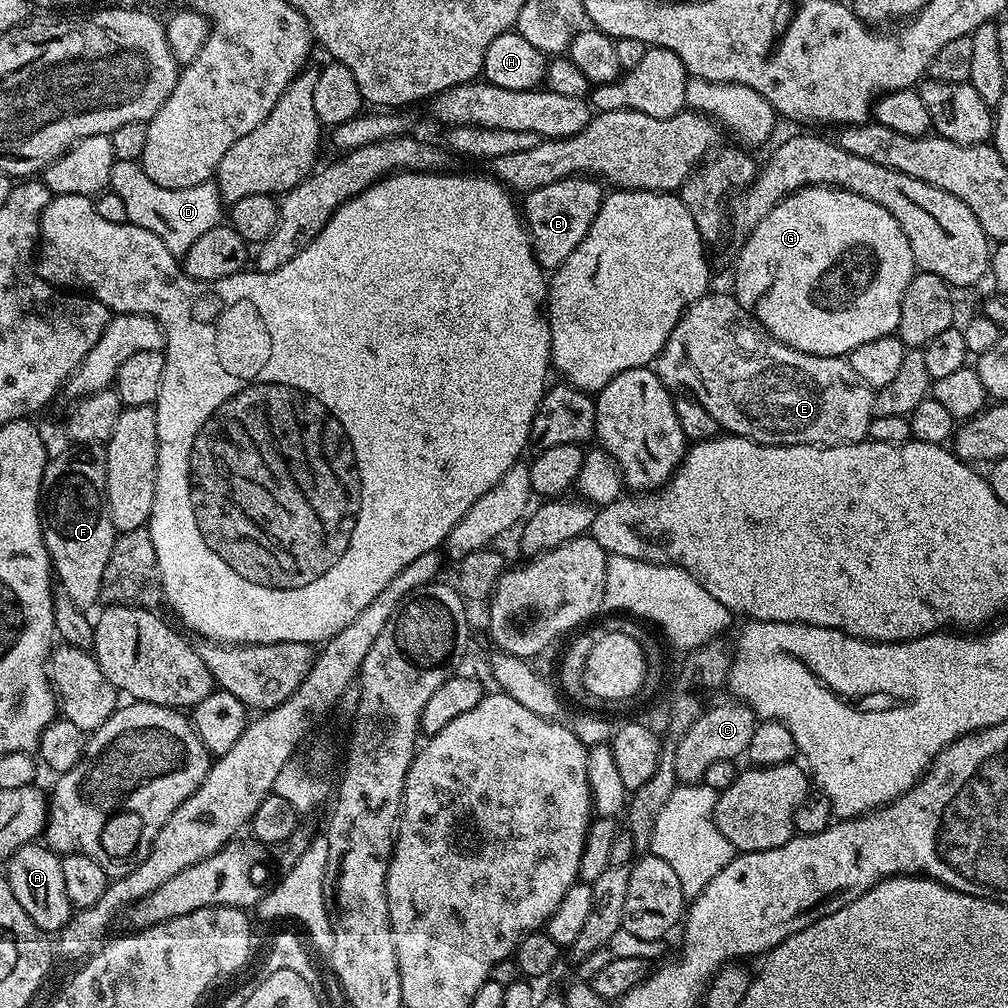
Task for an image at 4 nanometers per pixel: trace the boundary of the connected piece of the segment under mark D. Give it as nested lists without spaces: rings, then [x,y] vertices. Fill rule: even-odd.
[[[116,160],[110,170],[110,190],[126,202],[126,214],[129,224],[142,226],[142,230],[150,230],[150,234],[158,234],[162,242],[166,242],[166,250],[183,258],[186,250],[194,246],[197,238],[202,238],[206,230],[221,223],[220,191],[215,183],[209,182],[190,186],[189,188],[167,188],[158,186],[158,182],[150,182],[144,169],[135,160]]]

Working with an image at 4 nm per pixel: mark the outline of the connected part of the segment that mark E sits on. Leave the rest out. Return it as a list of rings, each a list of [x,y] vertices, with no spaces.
[[[716,290],[709,291],[708,295],[698,298],[684,309],[684,313],[680,315],[680,320],[674,326],[666,346],[660,351],[659,356],[654,361],[654,371],[669,390],[685,388],[683,391],[689,397],[697,400],[702,407],[705,407],[707,413],[717,420],[725,433],[734,436],[745,436],[747,440],[753,440],[759,444],[772,444],[773,446],[858,444],[867,437],[868,427],[874,415],[873,389],[869,388],[866,382],[862,382],[862,378],[858,378],[858,374],[854,374],[854,370],[849,366],[845,357],[806,354],[802,350],[794,350],[790,346],[778,342],[778,338],[771,336],[766,329],[761,328],[756,323],[751,311],[741,306],[736,300],[735,295],[728,293],[727,296],[726,293],[716,292]]]

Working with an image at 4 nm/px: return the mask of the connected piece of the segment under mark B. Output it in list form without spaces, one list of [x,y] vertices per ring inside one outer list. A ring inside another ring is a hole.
[[[585,174],[567,176],[558,182],[550,182],[550,186],[542,186],[523,197],[522,215],[528,237],[532,240],[532,249],[541,268],[545,270],[560,268],[562,262],[566,262],[566,258],[574,254],[578,242],[586,238],[605,195],[605,185],[599,179]]]

